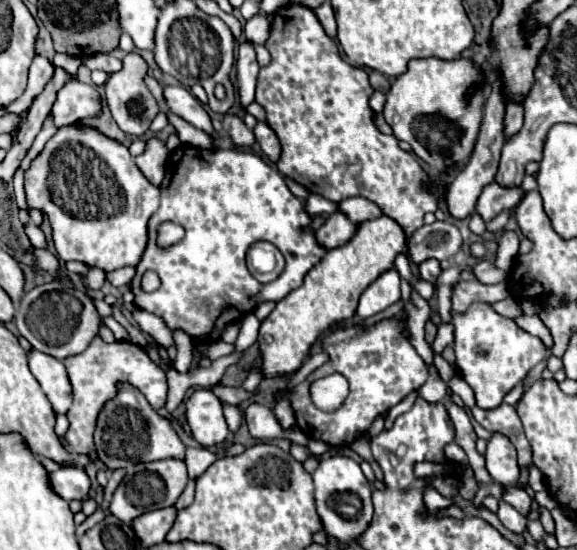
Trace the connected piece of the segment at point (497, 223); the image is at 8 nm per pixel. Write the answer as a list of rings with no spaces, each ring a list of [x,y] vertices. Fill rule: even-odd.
[[[502,211],[500,215],[496,215],[492,221],[488,221],[488,231],[490,233],[498,233],[498,231],[502,231],[504,229],[504,225],[506,225],[506,221],[508,221],[508,217],[510,217],[510,211]]]

